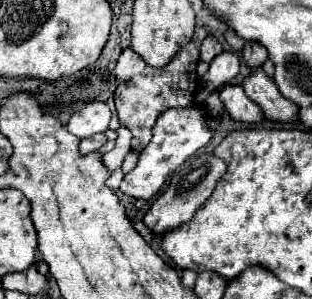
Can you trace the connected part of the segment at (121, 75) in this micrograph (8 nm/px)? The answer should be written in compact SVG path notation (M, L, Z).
M187 42L185 50L181 50L181 54L177 54L177 58L173 58L173 62L169 62L169 66L163 68L149 66L143 58L139 58L139 54L135 54L131 46L121 52L115 66L115 76L117 76L115 110L119 114L121 124L127 126L133 134L131 140L133 150L141 152L149 144L153 136L153 124L163 110L175 106L189 106L193 102L193 94L199 86L195 70L197 62L199 62L199 50L193 42Z

